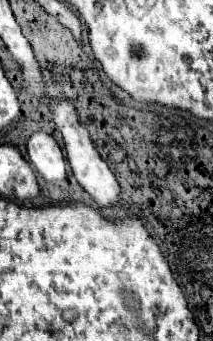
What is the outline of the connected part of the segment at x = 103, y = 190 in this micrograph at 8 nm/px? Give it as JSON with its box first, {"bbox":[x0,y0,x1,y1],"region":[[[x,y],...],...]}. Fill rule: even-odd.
{"bbox":[52,99,122,209],"region":[[[52,99],[52,113],[54,113],[54,121],[64,137],[64,145],[66,145],[66,153],[68,153],[68,163],[72,167],[72,173],[74,177],[78,179],[78,183],[84,187],[84,191],[102,207],[102,209],[114,209],[120,201],[122,201],[122,187],[120,183],[116,181],[116,177],[112,175],[108,163],[100,157],[100,153],[96,151],[88,131],[84,125],[80,125],[78,121],[78,115],[76,115],[76,109],[68,103],[68,101],[62,101],[62,103],[56,103]]]}

